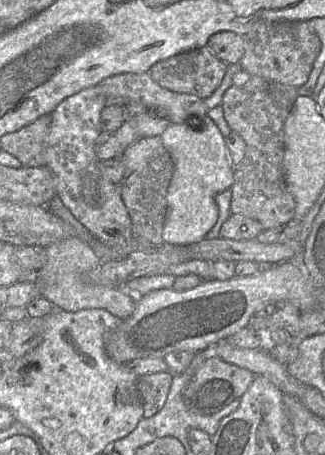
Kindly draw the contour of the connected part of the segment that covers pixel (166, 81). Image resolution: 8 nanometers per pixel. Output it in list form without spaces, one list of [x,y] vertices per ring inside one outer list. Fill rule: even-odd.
[[[206,46],[185,51],[155,63],[148,71],[159,86],[177,93],[192,94],[206,99],[220,85],[228,64],[218,59]]]

